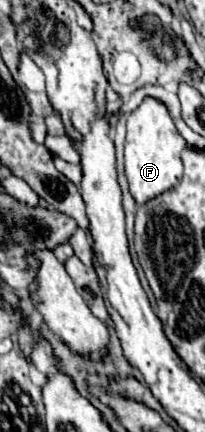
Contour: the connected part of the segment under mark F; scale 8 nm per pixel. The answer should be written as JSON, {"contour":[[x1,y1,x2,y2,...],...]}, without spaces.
{"contour":[[145,99,127,119,127,139,125,139,125,175,129,179,129,191,137,205,159,197,167,189,175,189,183,177,181,151,185,149,185,139,173,125,163,103,157,99]]}

